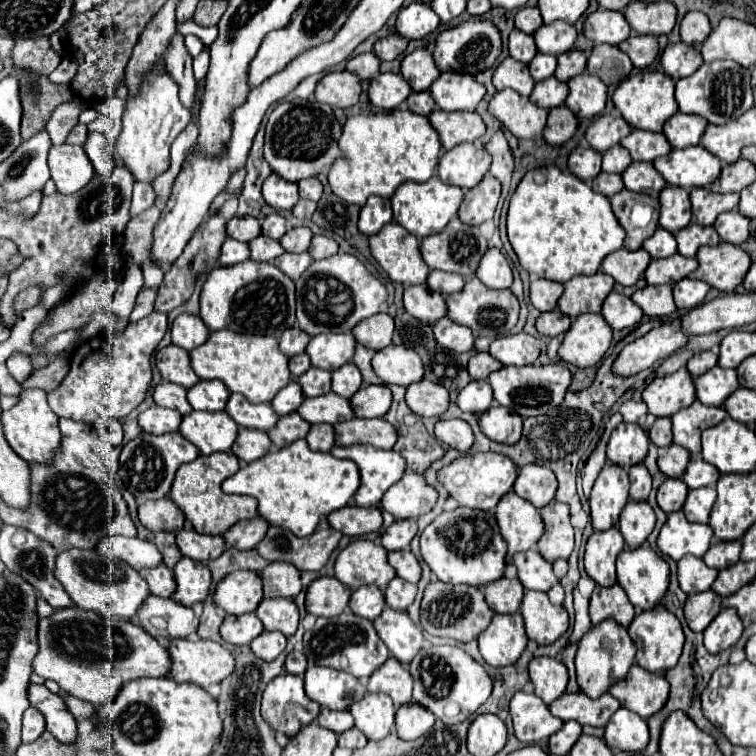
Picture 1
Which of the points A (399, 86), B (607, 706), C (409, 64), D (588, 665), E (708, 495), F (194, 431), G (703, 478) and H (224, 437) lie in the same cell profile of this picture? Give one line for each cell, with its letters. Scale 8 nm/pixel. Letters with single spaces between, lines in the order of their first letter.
A
B
C
D
E
F H
G

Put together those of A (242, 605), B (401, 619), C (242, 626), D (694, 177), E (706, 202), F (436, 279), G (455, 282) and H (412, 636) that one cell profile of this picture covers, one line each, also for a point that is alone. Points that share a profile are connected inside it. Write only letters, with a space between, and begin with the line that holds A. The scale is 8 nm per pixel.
A
B H
C
D
E
F G

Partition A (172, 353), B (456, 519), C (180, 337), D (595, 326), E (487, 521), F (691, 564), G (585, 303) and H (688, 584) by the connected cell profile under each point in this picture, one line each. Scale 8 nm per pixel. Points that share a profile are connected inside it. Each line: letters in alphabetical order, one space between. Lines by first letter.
A
B E
C
D
F H
G

